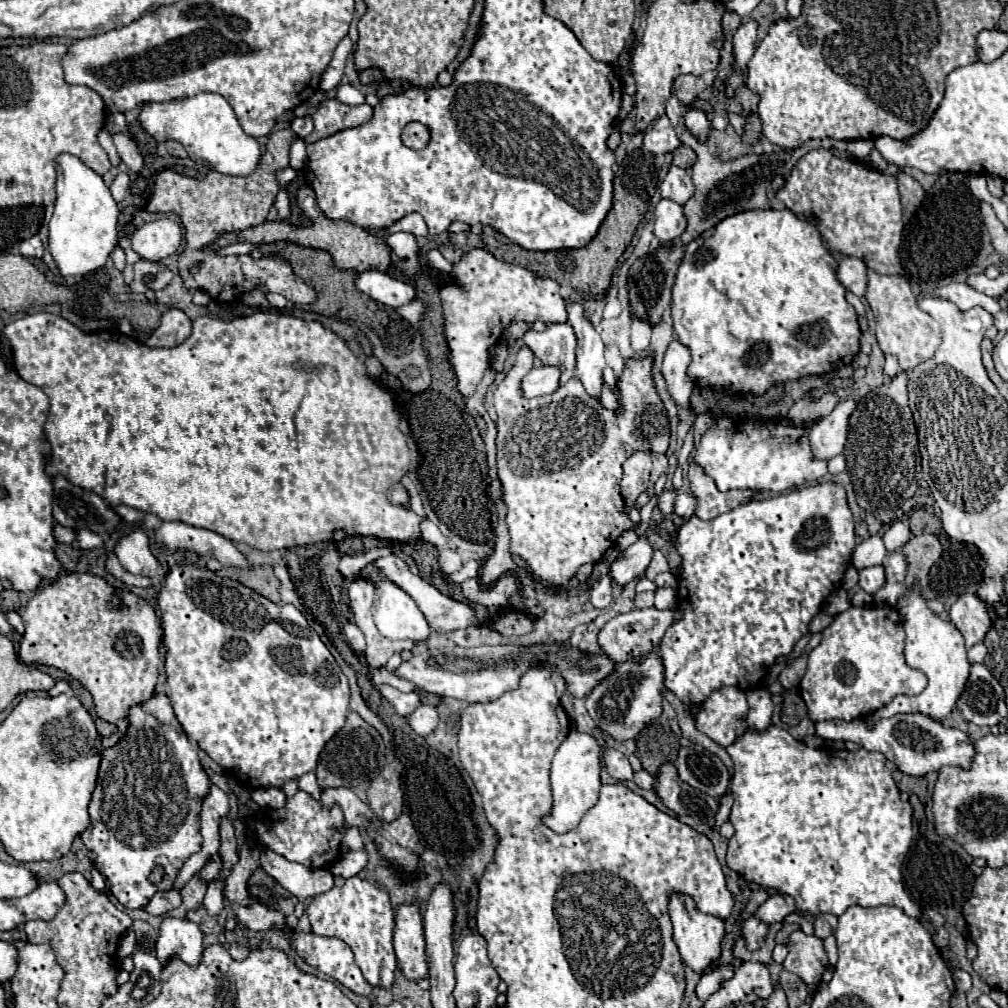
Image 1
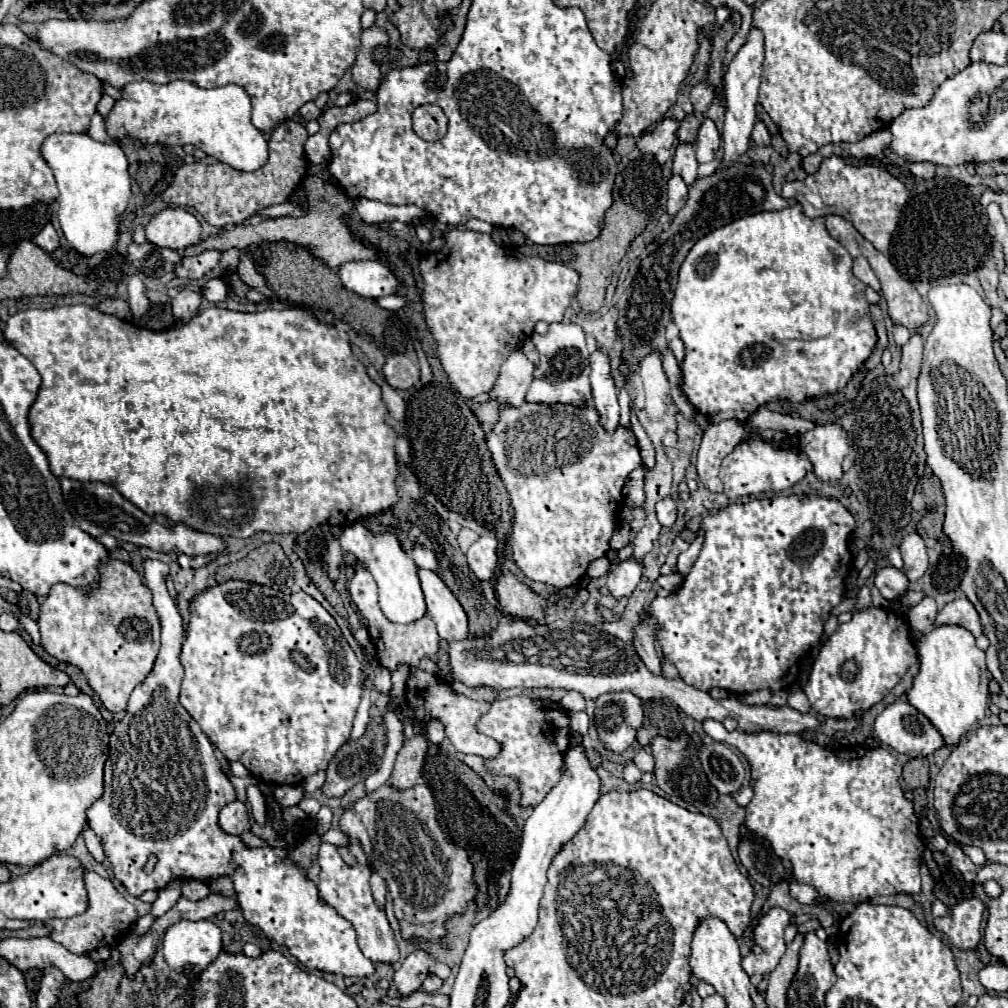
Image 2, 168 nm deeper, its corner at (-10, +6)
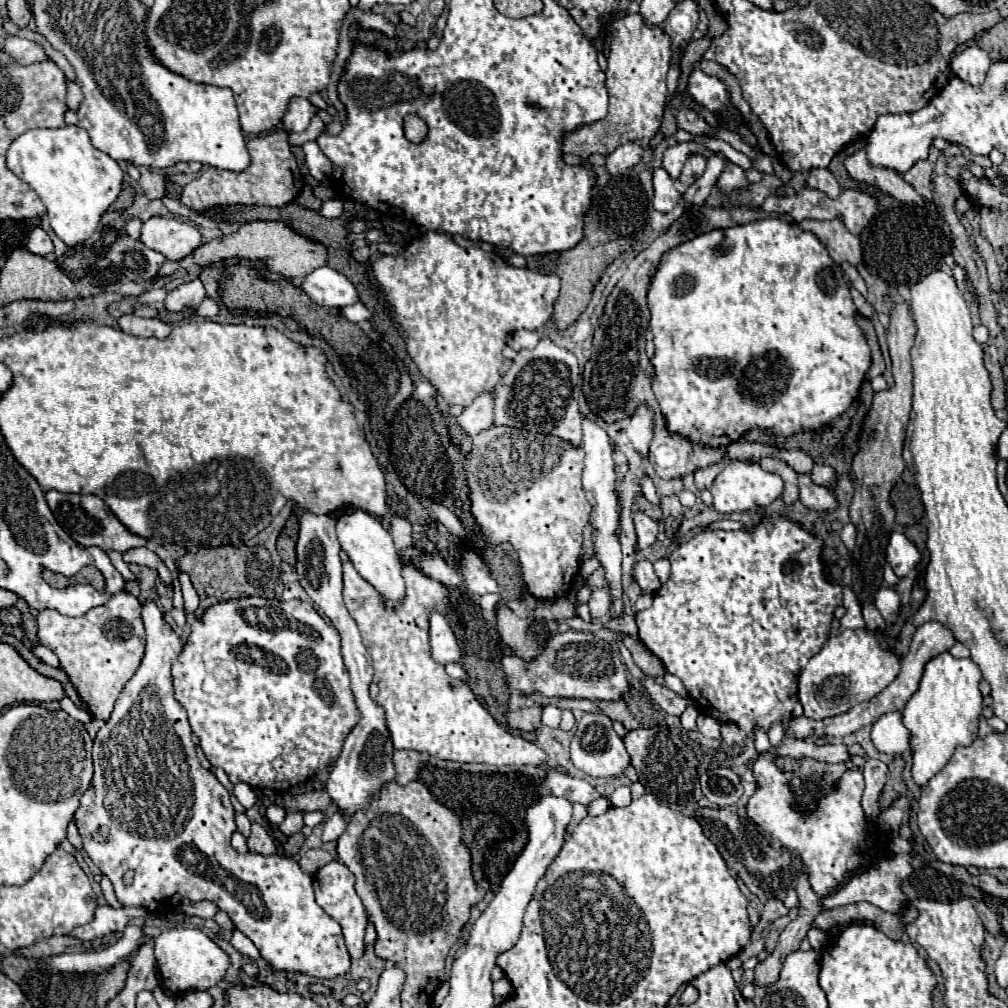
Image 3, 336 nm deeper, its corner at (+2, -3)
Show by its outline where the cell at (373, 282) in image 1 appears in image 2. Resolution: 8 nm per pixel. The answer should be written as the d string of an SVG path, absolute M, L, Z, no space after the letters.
M380 261L344 263L338 269L338 275L346 289L350 289L362 297L372 297L372 299L396 295L396 291L400 287L400 281Z

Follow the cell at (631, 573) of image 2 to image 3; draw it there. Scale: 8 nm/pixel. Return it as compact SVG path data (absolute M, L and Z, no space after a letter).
M608 588L594 590L592 596L590 596L590 602L588 602L588 608L590 608L590 616L592 618L606 616L608 610L610 610L610 594L608 594Z

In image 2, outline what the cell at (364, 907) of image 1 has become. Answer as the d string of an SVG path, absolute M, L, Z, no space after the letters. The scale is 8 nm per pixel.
M330 843L320 845L318 865L320 865L320 885L318 885L320 899L326 905L330 905L332 909L336 909L336 913L340 913L340 917L348 919L354 925L354 929L358 933L358 945L360 945L360 951L364 953L364 957L368 957L372 963L394 965L400 959L400 949L398 949L394 931L388 923L386 911L376 905L372 891L368 887L370 867L364 867L364 865L348 867L340 857L338 847L334 847Z

